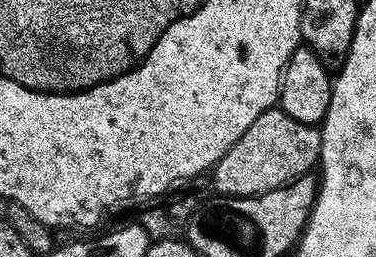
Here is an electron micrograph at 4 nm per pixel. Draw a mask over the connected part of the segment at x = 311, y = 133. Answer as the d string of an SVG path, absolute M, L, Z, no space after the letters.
M274 107L263 111L263 115L239 135L235 147L213 166L211 178L220 196L253 197L302 176L301 153L317 155L320 152L321 130L318 126L299 123L299 119L291 119L281 108Z

